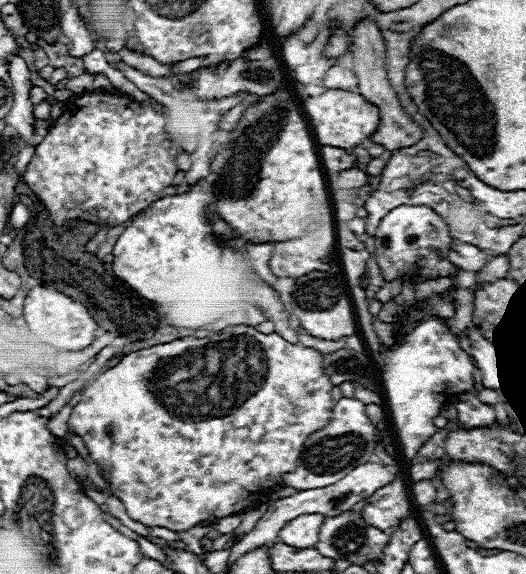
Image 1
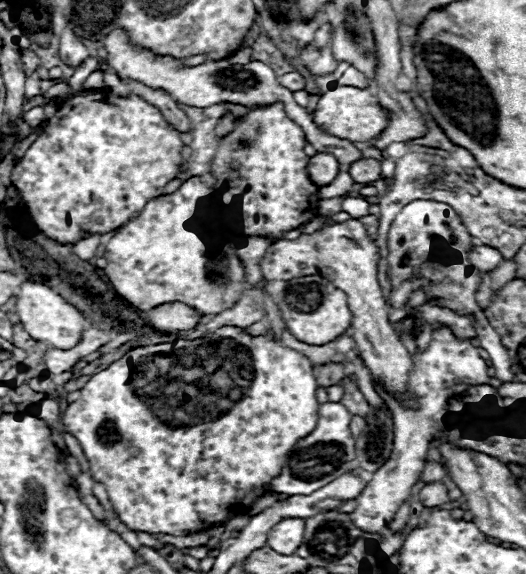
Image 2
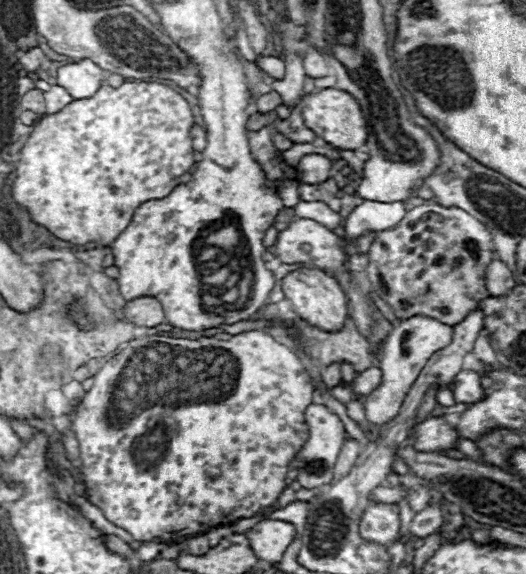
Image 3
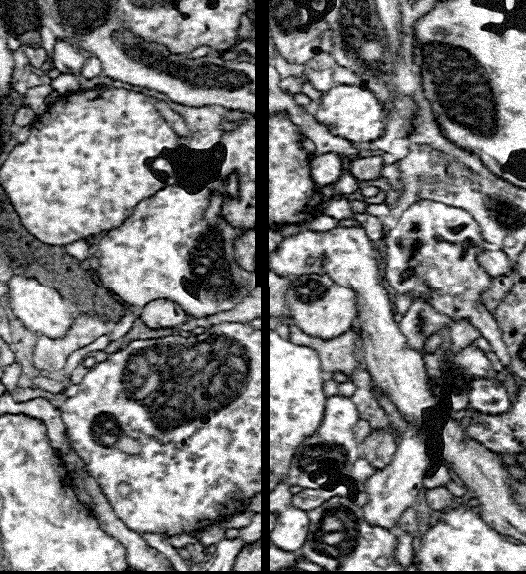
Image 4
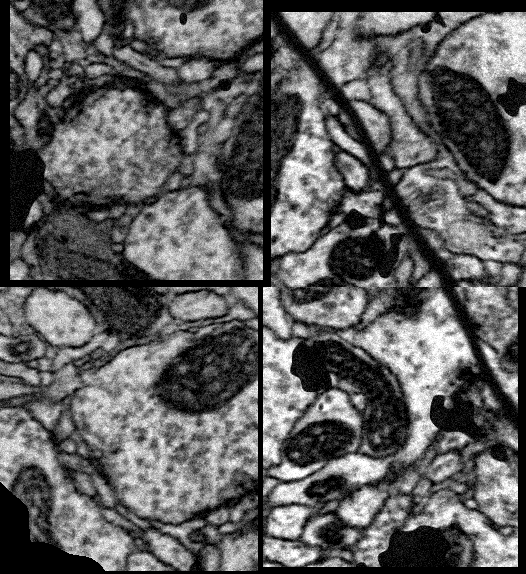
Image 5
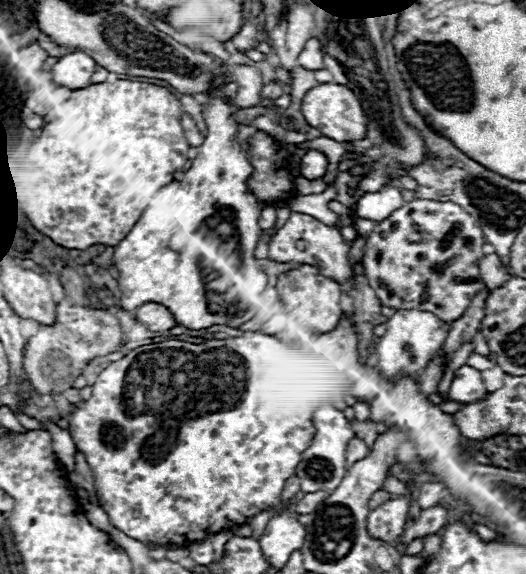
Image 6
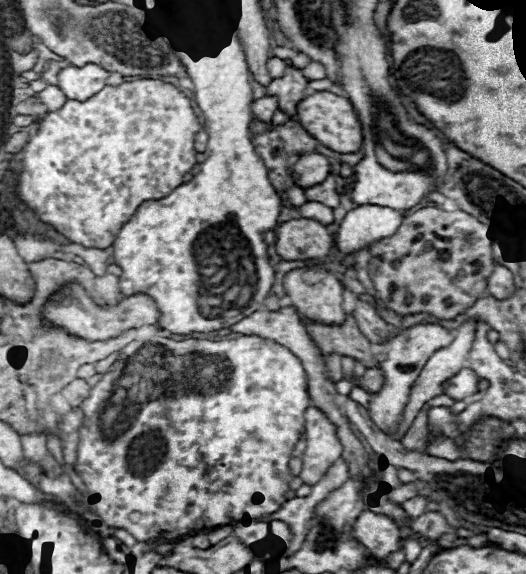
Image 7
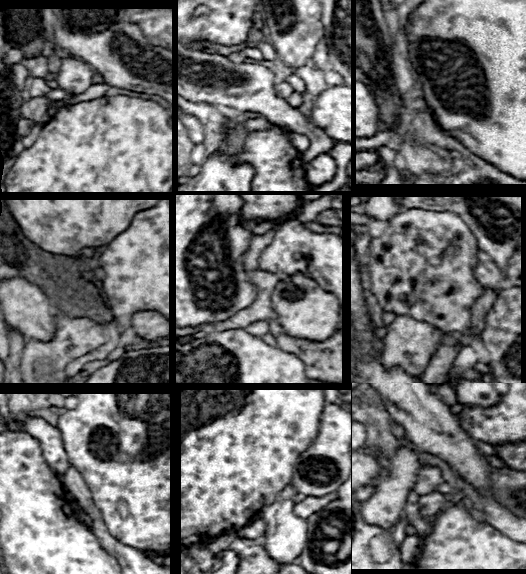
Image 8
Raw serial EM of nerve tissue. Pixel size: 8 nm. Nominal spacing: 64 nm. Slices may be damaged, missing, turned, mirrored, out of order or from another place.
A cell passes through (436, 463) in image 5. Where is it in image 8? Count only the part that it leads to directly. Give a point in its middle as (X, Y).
(431, 504)

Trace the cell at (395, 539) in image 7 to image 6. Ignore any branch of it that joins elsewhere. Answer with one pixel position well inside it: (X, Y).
(388, 522)

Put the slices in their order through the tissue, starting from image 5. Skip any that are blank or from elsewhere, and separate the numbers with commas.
5, 1, 2, 4, 8, 6, 3, 7

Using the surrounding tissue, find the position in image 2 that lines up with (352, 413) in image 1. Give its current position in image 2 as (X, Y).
(336, 419)

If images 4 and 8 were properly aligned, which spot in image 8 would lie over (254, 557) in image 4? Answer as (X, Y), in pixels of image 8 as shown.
(262, 567)

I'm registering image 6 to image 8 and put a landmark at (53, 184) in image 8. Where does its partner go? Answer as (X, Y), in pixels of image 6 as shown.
(61, 179)

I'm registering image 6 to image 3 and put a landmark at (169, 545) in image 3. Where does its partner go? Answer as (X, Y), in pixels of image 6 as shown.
(173, 549)

